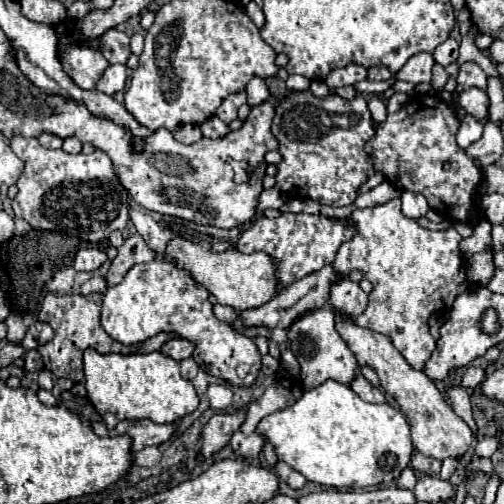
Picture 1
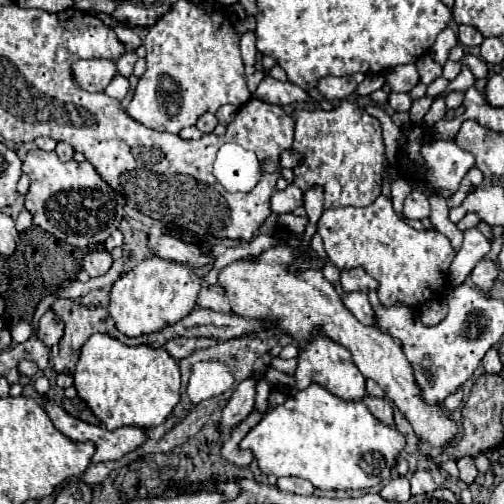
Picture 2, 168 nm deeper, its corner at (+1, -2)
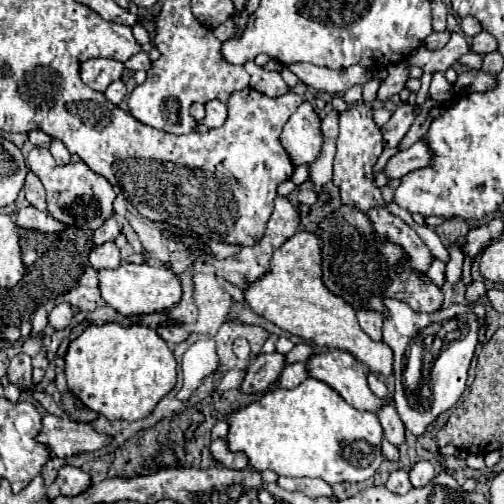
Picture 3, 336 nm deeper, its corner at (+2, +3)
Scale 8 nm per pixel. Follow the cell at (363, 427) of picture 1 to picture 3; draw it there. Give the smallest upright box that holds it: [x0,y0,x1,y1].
[226,378,384,484]

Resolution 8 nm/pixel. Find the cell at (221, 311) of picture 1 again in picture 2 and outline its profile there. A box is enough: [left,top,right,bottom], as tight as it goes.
[165,337,217,359]

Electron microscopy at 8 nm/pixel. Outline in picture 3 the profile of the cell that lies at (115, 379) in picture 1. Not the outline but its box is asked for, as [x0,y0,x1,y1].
[64,322,176,420]

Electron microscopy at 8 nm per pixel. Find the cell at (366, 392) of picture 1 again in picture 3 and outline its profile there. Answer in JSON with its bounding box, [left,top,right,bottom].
[376,402,404,446]

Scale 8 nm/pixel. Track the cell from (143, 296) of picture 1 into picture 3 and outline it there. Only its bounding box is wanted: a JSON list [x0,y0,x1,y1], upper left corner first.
[98,264,182,316]

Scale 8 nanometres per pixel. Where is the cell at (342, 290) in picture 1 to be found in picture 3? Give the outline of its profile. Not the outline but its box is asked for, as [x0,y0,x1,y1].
[358,310,382,340]

